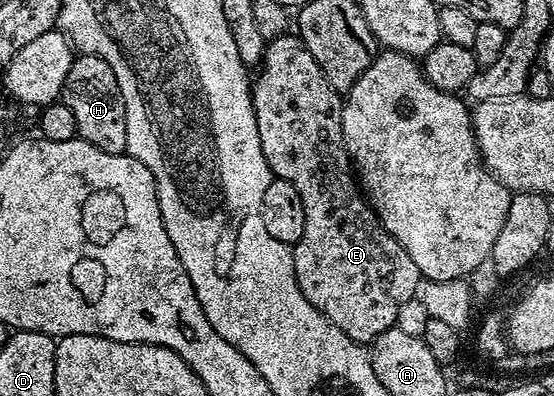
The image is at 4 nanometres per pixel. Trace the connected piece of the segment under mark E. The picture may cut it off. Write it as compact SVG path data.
M294 34L275 36L273 40L267 43L266 52L262 55L262 62L257 72L258 77L255 75L252 80L252 102L256 114L256 130L260 134L260 146L264 150L264 158L268 162L271 173L275 177L292 182L292 186L296 186L296 194L300 194L300 202L304 202L304 234L292 248L296 282L300 286L304 298L308 298L308 302L312 302L312 306L316 306L316 310L320 310L320 314L324 314L324 318L328 318L337 328L344 330L344 334L348 334L348 338L352 338L356 343L363 346L369 345L380 334L384 334L384 330L395 327L400 314L400 306L404 306L404 302L415 299L417 292L414 291L418 288L420 265L412 262L412 258L408 258L408 250L404 250L404 246L400 246L400 242L396 242L396 238L392 238L382 229L378 222L378 216L374 209L370 207L355 173L352 171L350 156L344 146L344 130L342 129L343 97L331 86L328 78L324 78L320 66L316 66L316 58L312 58L312 54L308 54L302 39Z

